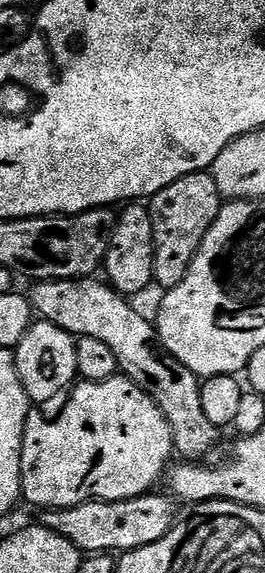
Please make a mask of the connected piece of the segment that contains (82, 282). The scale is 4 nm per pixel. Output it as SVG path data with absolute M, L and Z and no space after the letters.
M96 277L41 280L32 285L32 291L29 290L29 302L45 322L58 325L74 337L95 337L103 341L114 352L114 357L118 357L120 371L137 383L166 417L175 454L184 461L207 460L222 431L210 425L206 412L202 410L200 376L190 373L178 357L162 346L155 322L149 316L147 319L139 315L115 287L98 280Z

